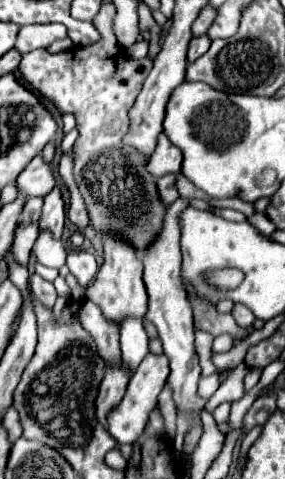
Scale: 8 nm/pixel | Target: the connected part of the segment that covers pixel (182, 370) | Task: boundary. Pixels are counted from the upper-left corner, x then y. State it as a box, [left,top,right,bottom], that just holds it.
[142,198,204,412]

